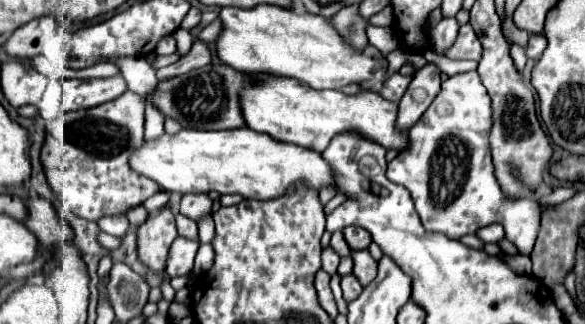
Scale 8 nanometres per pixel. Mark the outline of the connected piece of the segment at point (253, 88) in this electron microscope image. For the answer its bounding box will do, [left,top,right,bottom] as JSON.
[239,74,407,152]

